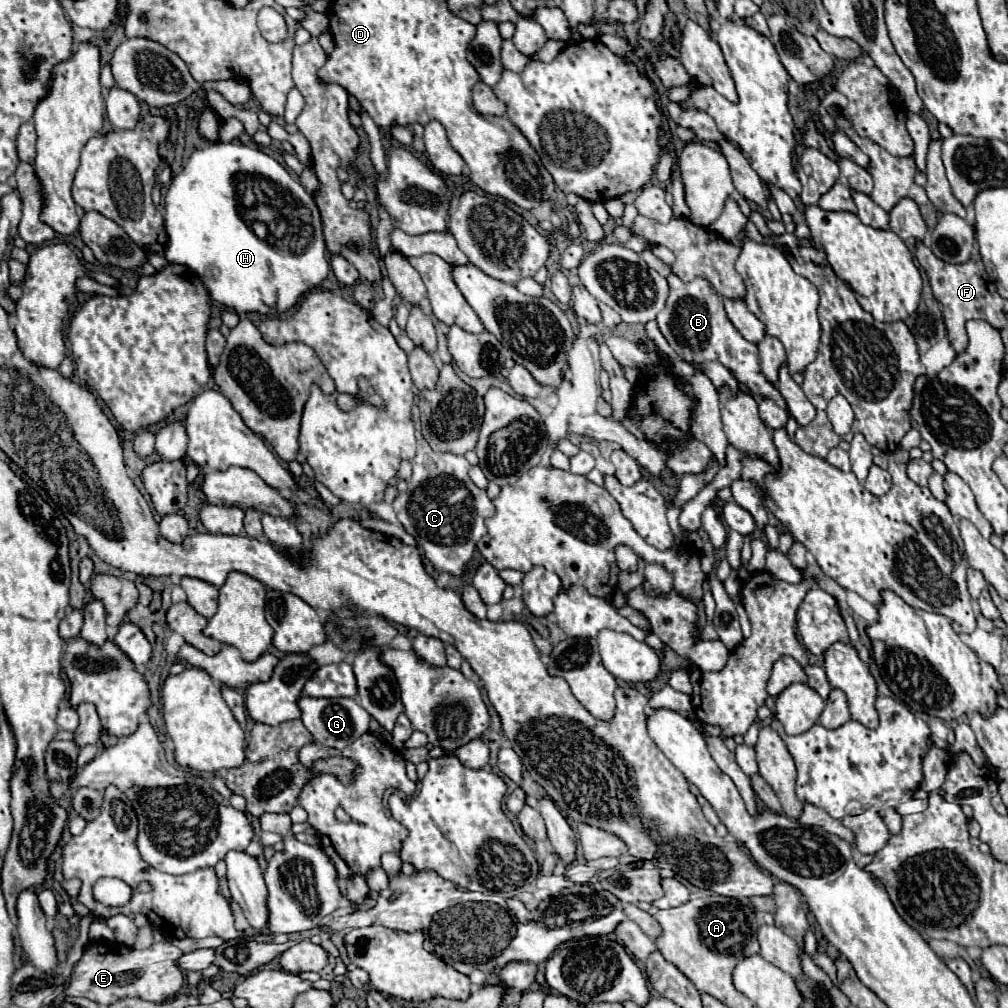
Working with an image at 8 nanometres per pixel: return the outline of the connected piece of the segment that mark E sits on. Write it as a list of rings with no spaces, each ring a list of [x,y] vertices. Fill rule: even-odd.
[[[168,939],[154,943],[144,951],[134,951],[132,947],[120,947],[120,943],[116,941],[94,941],[84,949],[82,959],[74,965],[70,983],[66,985],[64,993],[72,997],[92,999],[102,1007],[110,1007],[112,1003],[126,997],[140,997],[146,1001],[162,1003],[174,997],[184,983],[184,975],[176,965],[180,955],[182,951],[174,947]]]

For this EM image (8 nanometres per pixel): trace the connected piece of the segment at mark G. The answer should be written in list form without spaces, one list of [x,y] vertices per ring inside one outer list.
[[[302,697],[298,701],[298,707],[302,711],[302,723],[312,733],[312,737],[334,749],[344,749],[352,745],[360,735],[368,731],[370,715],[366,709],[360,707],[360,703],[352,697],[336,697],[336,699],[314,699],[314,697]]]

